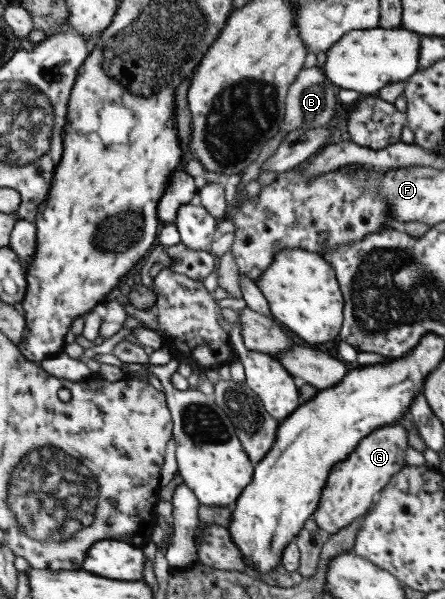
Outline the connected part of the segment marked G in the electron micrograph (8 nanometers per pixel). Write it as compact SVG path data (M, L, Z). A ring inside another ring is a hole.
M397 424L380 426L361 439L347 458L331 468L327 482L313 512L313 521L323 532L333 534L353 520L365 515L375 502L375 496L387 485L393 474L405 464L406 430Z

